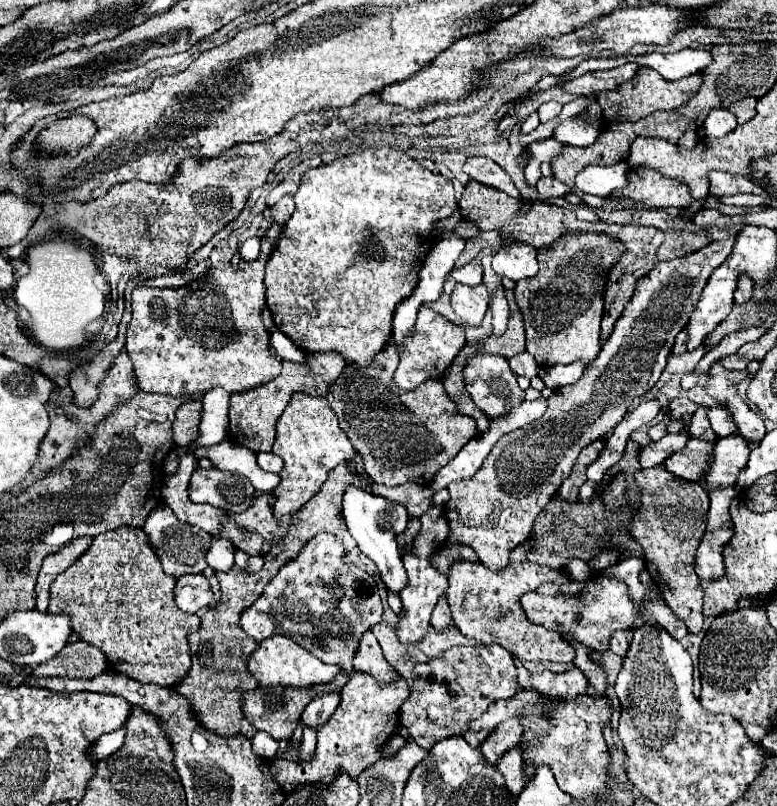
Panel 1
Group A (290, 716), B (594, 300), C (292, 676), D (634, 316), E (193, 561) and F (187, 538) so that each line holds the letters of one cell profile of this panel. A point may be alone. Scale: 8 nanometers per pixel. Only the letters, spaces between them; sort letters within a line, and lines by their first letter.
A
B
C
D
E F

